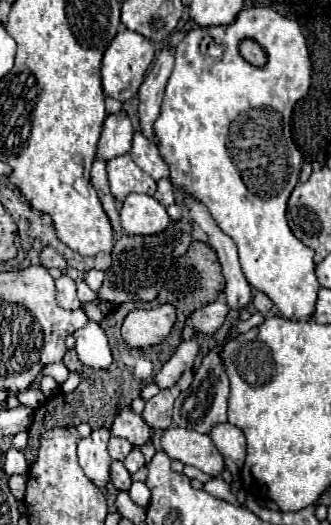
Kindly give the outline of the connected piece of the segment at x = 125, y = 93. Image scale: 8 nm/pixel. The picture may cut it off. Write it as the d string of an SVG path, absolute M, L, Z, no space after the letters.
M120 28L120 32L114 36L110 46L104 52L102 58L102 86L104 94L112 96L120 102L128 102L136 96L136 90L140 88L140 82L144 80L144 74L154 58L154 46L148 38L144 38L138 32L132 32L128 28Z

